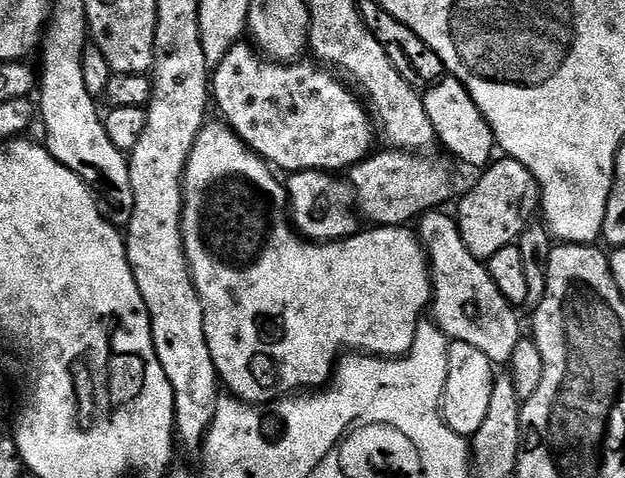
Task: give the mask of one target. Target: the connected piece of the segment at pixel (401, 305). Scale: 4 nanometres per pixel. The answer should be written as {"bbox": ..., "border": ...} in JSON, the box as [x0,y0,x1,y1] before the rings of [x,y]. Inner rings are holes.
{"bbox":[182,121,432,405],"border":[[[217,121],[205,122],[204,130],[200,132],[200,136],[194,141],[194,149],[190,153],[188,158],[188,164],[184,170],[184,184],[182,185],[182,197],[184,198],[184,208],[182,209],[182,237],[184,238],[184,248],[186,249],[186,257],[188,258],[188,264],[192,270],[192,280],[194,285],[198,289],[198,297],[202,301],[202,309],[204,310],[204,328],[206,329],[206,341],[210,345],[210,357],[214,357],[214,365],[216,371],[220,375],[220,382],[225,388],[228,387],[233,396],[237,399],[241,399],[244,403],[254,403],[257,405],[263,405],[265,403],[272,403],[275,399],[285,398],[293,393],[303,392],[305,389],[320,389],[325,386],[331,380],[334,372],[338,367],[338,360],[341,358],[342,352],[344,353],[363,353],[365,355],[374,355],[377,357],[403,357],[408,354],[408,350],[414,345],[414,337],[416,336],[416,330],[418,325],[422,321],[422,315],[420,311],[427,312],[432,302],[432,277],[430,274],[430,264],[428,256],[417,236],[408,232],[407,226],[402,227],[377,227],[373,226],[372,231],[367,229],[361,230],[359,233],[351,235],[349,239],[343,241],[337,241],[335,243],[318,243],[311,239],[304,238],[299,231],[292,225],[290,218],[290,208],[288,205],[288,193],[283,182],[280,183],[276,180],[277,172],[273,170],[269,164],[265,163],[255,151],[248,148],[247,145],[236,136],[235,131],[229,129],[223,122]]]}

